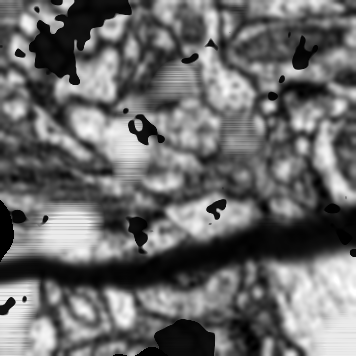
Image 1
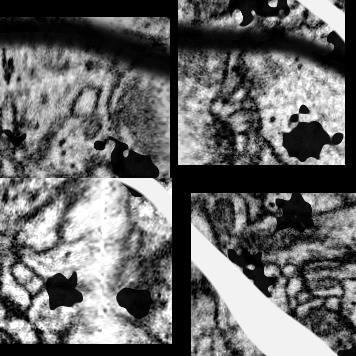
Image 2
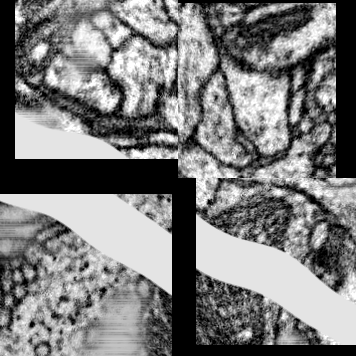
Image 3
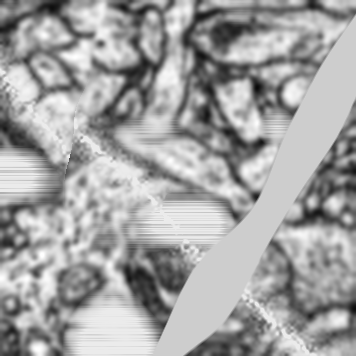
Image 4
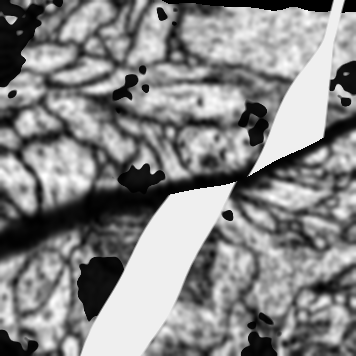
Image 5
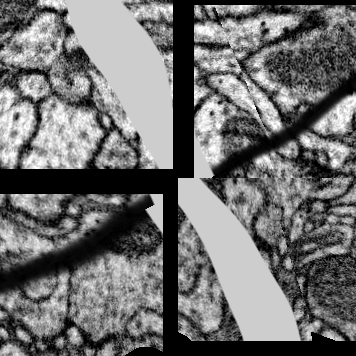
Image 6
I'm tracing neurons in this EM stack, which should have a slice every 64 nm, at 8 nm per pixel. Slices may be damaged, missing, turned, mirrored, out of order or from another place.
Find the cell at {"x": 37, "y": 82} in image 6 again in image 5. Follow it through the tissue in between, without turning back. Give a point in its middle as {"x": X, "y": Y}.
{"x": 2, "y": 135}

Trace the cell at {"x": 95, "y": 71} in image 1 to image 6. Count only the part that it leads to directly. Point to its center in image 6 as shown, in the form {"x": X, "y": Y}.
{"x": 64, "y": 134}

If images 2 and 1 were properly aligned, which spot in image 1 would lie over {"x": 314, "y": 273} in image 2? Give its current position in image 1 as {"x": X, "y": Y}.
{"x": 290, "y": 99}

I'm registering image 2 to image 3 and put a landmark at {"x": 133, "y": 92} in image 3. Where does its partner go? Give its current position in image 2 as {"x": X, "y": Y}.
{"x": 48, "y": 338}

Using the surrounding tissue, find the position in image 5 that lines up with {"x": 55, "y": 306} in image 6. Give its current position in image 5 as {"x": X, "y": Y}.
{"x": 49, "y": 313}

